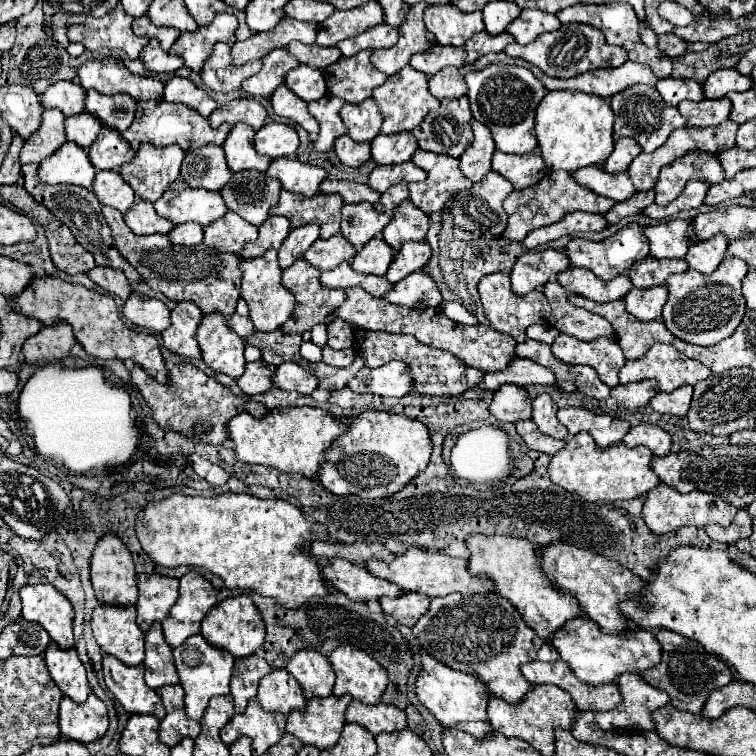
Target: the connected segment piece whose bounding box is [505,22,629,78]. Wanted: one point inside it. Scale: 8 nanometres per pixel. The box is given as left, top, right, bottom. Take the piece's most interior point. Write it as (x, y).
(574, 49)

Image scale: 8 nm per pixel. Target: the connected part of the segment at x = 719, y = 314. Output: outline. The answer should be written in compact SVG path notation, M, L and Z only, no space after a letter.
M727 256L719 268L711 274L699 274L697 270L687 270L667 278L669 298L663 306L663 322L673 332L673 336L699 346L717 344L731 336L745 314L745 300L741 294L741 280L745 278L749 266L741 258Z

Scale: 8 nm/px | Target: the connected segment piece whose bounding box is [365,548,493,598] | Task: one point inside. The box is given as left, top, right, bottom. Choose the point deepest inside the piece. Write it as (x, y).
(432, 573)

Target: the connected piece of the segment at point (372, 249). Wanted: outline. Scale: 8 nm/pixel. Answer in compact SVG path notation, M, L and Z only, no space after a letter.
M381 238L369 240L351 260L351 268L359 274L375 274L375 276L385 276L391 260L393 260L393 248L387 246Z

